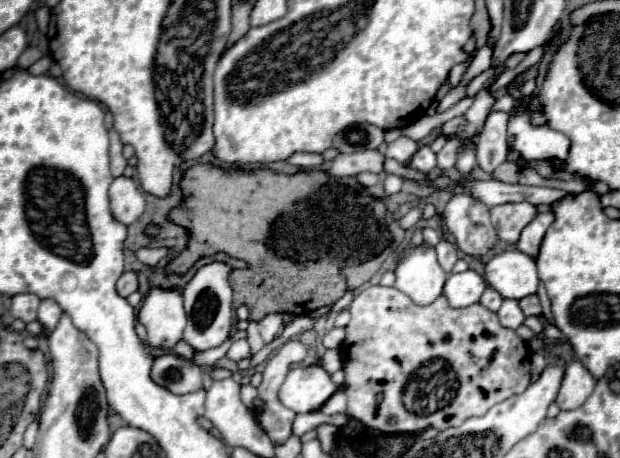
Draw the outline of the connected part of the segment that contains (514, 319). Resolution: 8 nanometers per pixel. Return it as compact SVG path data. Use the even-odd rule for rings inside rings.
M505 300L497 312L499 316L499 322L505 326L505 328L519 328L525 320L525 314L521 312L519 308L519 300Z

